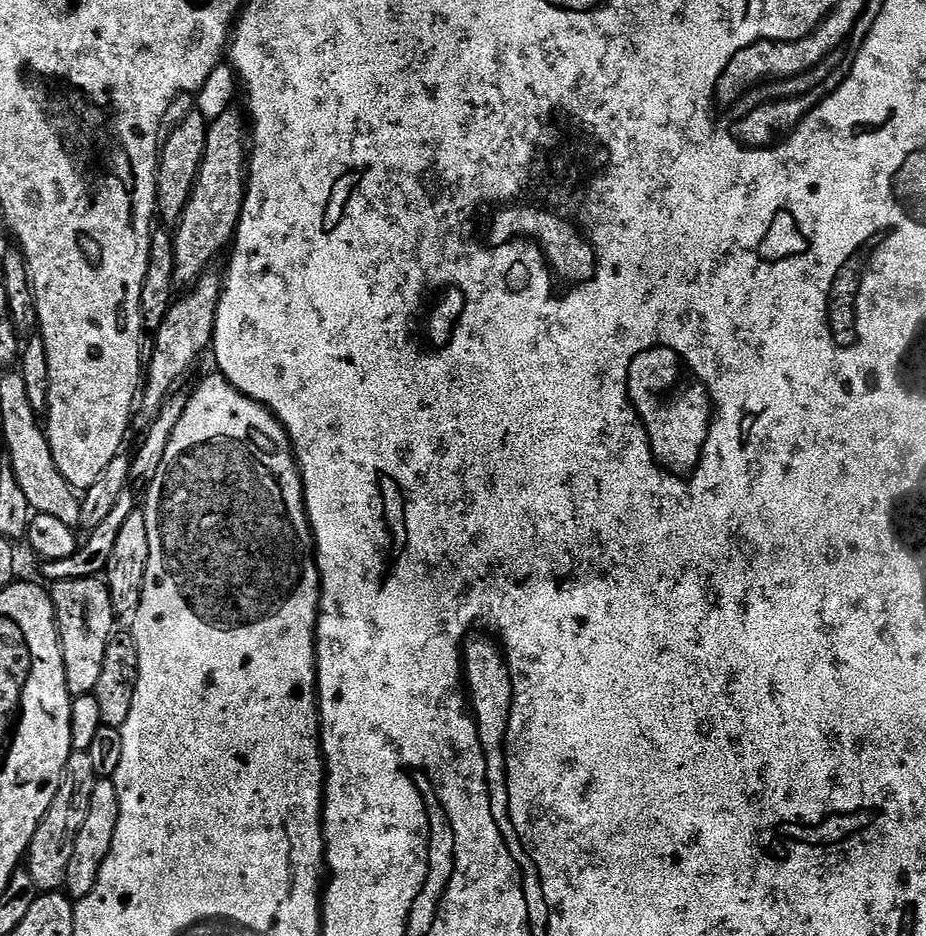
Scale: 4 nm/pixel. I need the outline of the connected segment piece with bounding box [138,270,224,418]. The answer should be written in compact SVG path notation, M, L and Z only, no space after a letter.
M209 270L198 277L195 284L187 289L184 297L177 299L166 314L162 326L154 333L156 345L152 348L152 361L146 364L146 379L142 384L142 395L138 400L138 412L147 418L155 418L160 407L169 396L177 391L180 379L196 364L196 359L212 346L212 335L216 329L216 315L220 296L224 292L221 273Z

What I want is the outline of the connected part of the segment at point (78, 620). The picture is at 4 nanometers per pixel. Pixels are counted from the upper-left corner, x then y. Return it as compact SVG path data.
M100 578L58 580L51 585L50 595L60 631L68 693L74 698L93 695L98 686L98 677L102 674L102 662L106 658L106 642L110 642L118 628L118 617L107 583Z

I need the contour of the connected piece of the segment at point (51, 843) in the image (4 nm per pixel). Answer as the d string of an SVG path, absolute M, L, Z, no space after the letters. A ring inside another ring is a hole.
M87 751L73 752L64 767L58 794L50 810L42 818L38 830L34 830L34 838L26 853L26 867L30 878L34 878L37 893L54 892L64 888L66 866L70 866L74 842L78 842L78 830L82 830L86 823L86 814L90 811L90 798L94 794L97 779L94 762L90 762L90 754Z

